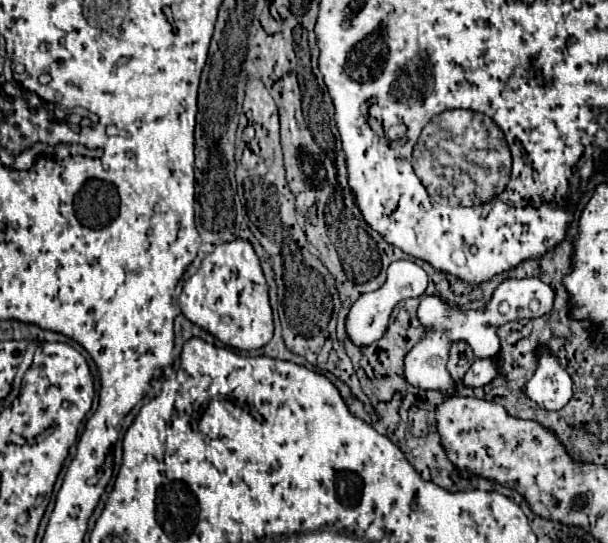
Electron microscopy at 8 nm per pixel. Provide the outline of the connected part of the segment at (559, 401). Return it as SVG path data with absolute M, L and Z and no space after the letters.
M538 345L536 355L536 373L530 379L528 397L544 409L562 409L572 397L572 379L558 363L558 357L546 347Z

